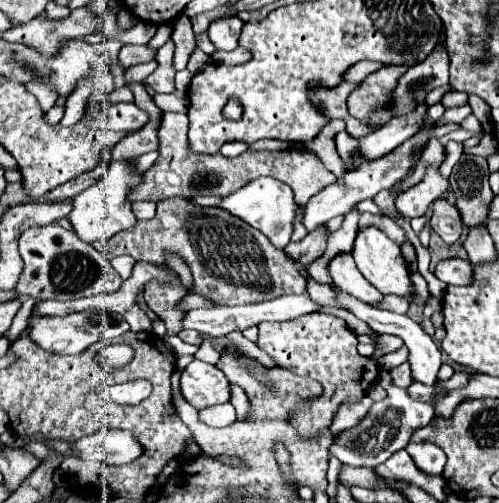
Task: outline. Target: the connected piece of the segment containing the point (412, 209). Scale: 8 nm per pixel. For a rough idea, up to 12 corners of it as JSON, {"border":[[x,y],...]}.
{"border":[[427,166],[417,186],[395,198],[407,218],[423,216],[449,180]]}

